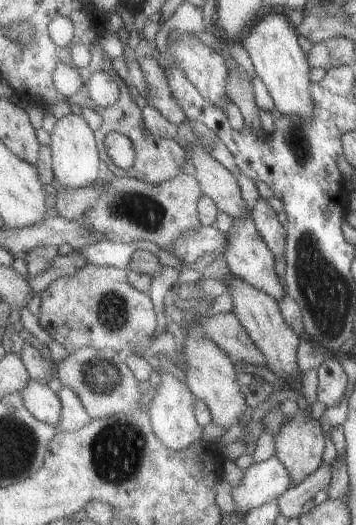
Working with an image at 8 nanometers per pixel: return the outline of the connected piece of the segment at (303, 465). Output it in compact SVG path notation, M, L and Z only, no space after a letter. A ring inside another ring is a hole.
M301 413L290 416L274 438L275 455L287 466L297 485L323 466L327 432L321 422Z

